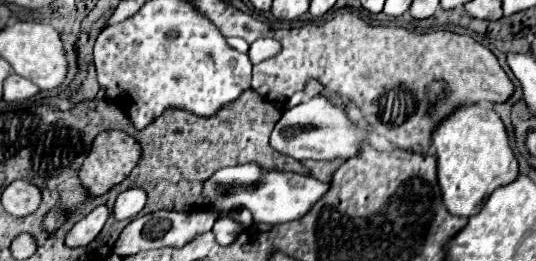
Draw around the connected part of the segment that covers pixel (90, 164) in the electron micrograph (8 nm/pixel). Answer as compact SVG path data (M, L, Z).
M110 130L100 133L92 145L90 155L86 157L82 169L80 169L80 181L84 185L84 189L88 191L88 197L100 197L104 193L110 191L110 187L114 187L116 183L124 181L130 171L134 169L134 165L140 159L140 145L134 141L129 134L120 130Z

